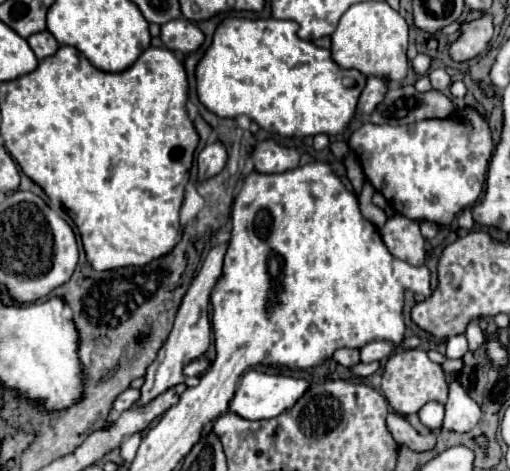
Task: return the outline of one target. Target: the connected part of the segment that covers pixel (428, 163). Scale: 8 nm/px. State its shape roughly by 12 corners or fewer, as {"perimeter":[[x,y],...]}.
{"perimeter":[[367,122],[348,143],[395,212],[449,224],[477,202],[489,124]]}

